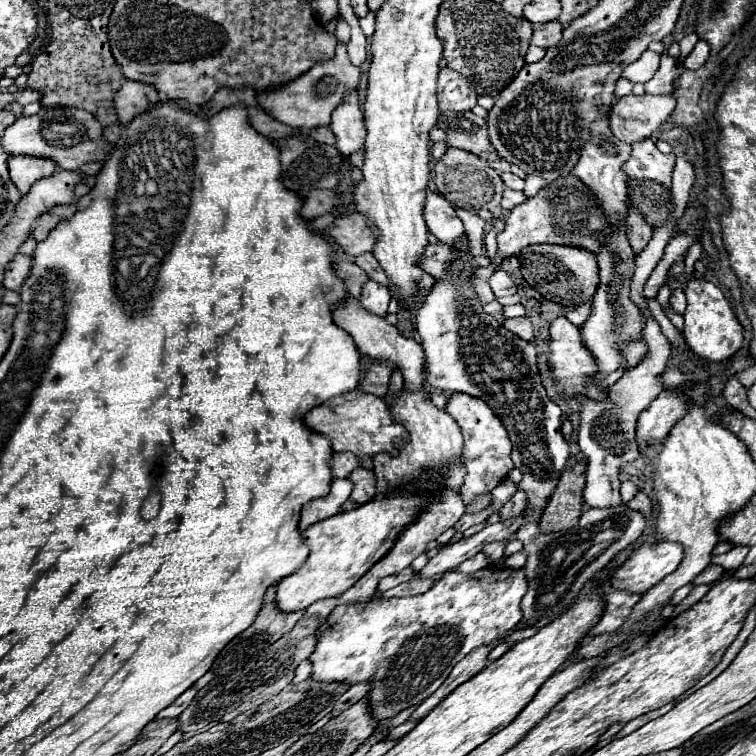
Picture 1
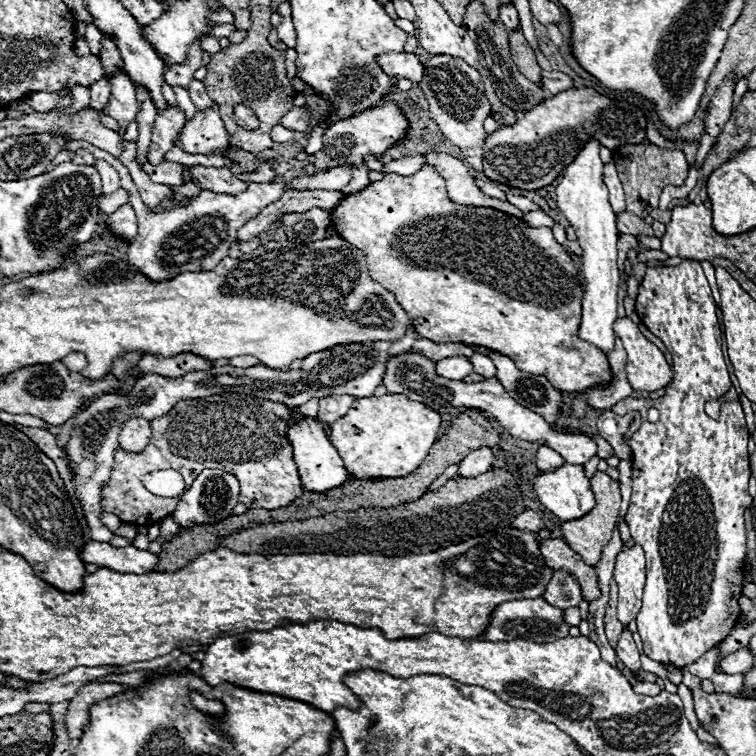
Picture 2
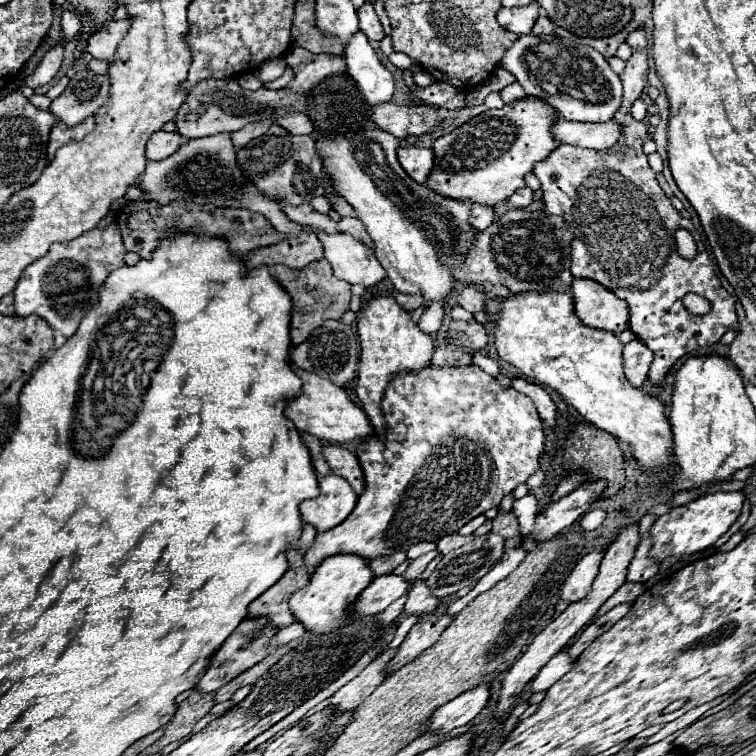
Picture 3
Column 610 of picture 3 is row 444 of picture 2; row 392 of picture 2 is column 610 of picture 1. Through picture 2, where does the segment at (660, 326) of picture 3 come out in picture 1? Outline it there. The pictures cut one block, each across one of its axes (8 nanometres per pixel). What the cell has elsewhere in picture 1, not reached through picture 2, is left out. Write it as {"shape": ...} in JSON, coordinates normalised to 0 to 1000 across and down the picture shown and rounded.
{"shape":[[[751,230],[735,235],[733,241],[725,241],[706,262],[698,262],[693,270],[683,272],[675,280],[669,304],[659,310],[659,333],[675,339],[704,323],[741,323],[791,336],[799,315],[804,315],[807,310],[810,296],[794,278],[794,267],[783,257],[783,251],[772,246],[767,235]]]}

